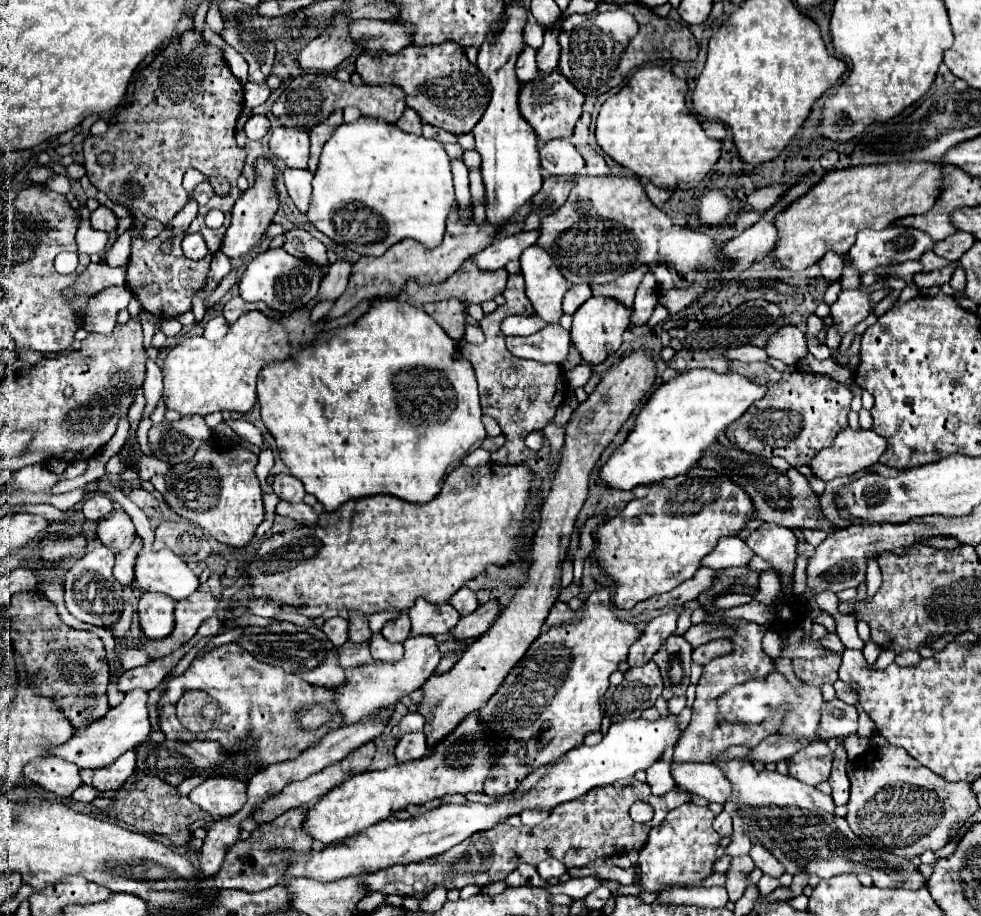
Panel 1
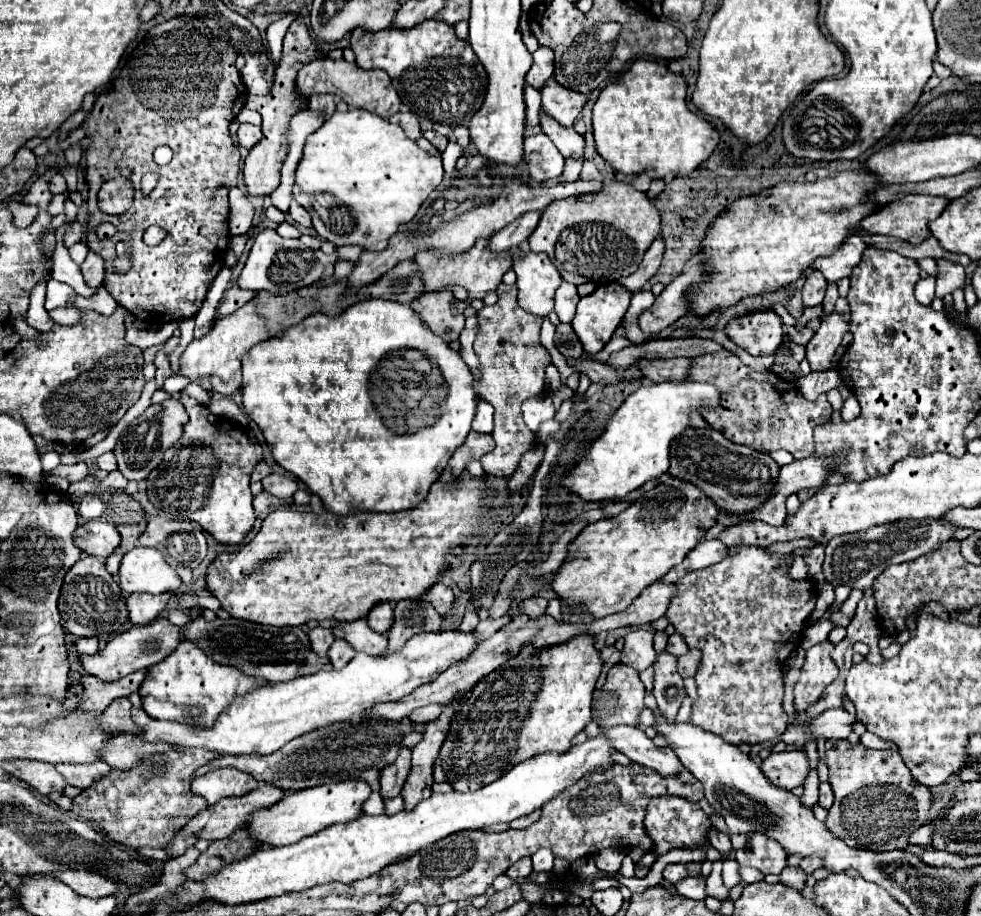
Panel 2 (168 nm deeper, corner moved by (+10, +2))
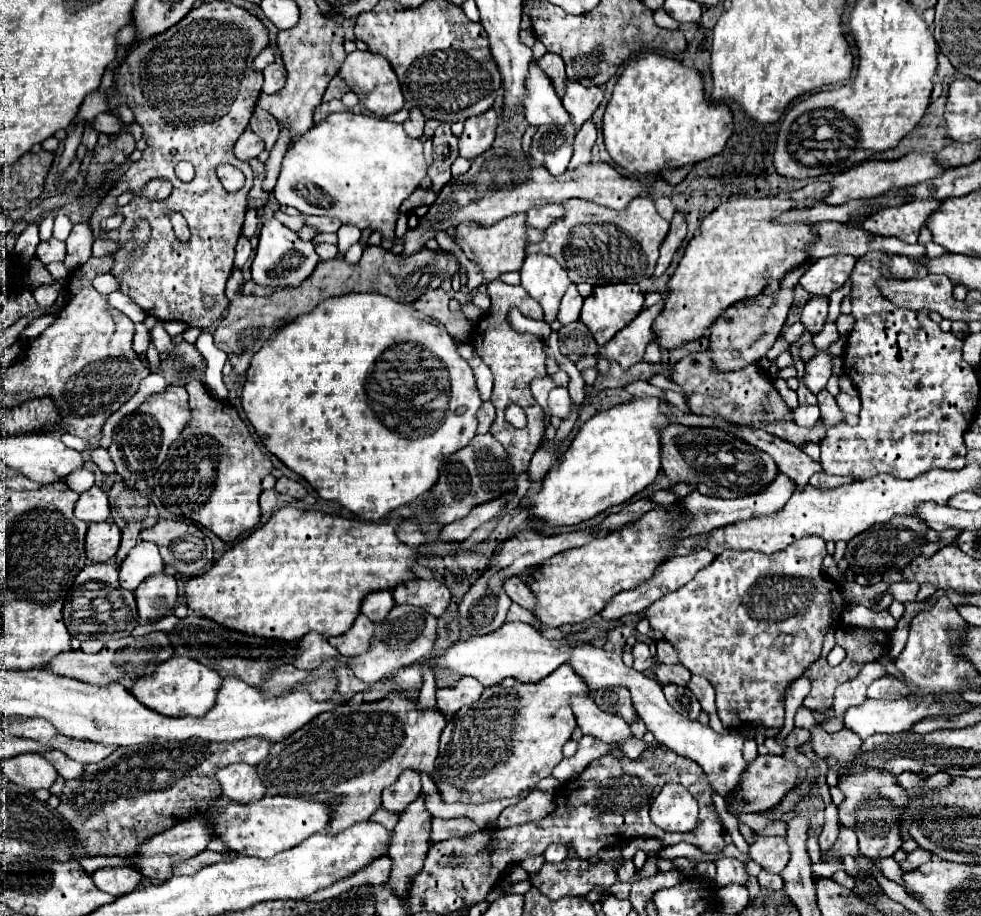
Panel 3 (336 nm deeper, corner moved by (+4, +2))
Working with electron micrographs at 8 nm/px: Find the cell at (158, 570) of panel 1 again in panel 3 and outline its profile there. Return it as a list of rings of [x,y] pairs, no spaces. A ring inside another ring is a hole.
[[[140,541],[120,565],[120,585],[134,591],[146,577],[164,573],[164,561],[158,547],[148,541]]]

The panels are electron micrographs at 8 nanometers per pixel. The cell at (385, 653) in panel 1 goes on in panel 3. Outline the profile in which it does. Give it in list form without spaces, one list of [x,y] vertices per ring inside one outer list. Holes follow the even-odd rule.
[[[358,615],[354,625],[338,635],[338,637],[328,637],[328,641],[338,647],[342,657],[356,657],[356,653],[366,653],[372,645],[372,633],[374,633],[374,623],[366,615]]]

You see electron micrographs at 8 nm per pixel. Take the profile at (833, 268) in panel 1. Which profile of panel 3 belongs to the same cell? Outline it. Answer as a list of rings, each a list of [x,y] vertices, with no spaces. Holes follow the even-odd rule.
[[[820,295],[820,297],[810,297],[810,301],[802,309],[800,321],[804,323],[806,329],[818,333],[822,331],[826,317],[828,317],[828,295]]]

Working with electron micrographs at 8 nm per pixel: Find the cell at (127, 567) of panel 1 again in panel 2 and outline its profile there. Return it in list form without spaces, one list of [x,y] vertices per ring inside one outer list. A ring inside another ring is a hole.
[[[114,491],[110,497],[112,499],[106,505],[106,519],[110,523],[116,523],[116,529],[122,537],[120,547],[106,559],[106,569],[110,569],[110,573],[114,575],[118,573],[122,555],[130,551],[136,545],[138,537],[144,533],[148,517],[140,503],[130,499],[130,495],[126,495],[124,491]]]

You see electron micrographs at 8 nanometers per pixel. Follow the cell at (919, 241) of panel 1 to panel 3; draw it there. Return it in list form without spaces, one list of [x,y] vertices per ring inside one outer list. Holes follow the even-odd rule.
[[[832,255],[824,259],[814,259],[804,275],[800,277],[800,285],[810,295],[830,295],[840,289],[854,269],[852,255]]]

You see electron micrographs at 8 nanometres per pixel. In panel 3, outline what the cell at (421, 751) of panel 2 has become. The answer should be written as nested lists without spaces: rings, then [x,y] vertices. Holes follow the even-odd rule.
[[[420,793],[416,801],[412,801],[412,805],[408,805],[408,809],[404,813],[400,813],[400,821],[394,829],[394,839],[390,843],[390,849],[388,849],[388,855],[392,857],[394,865],[392,865],[392,873],[390,873],[390,879],[388,879],[388,885],[392,885],[394,893],[400,895],[400,893],[406,893],[408,889],[408,881],[420,871],[424,859],[426,859],[426,853],[428,853],[428,833],[430,833],[430,819],[432,815],[428,813],[426,809],[426,795]]]

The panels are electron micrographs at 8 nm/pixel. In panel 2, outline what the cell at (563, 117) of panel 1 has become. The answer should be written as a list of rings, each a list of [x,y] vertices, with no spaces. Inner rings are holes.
[[[556,79],[546,81],[540,93],[542,93],[542,111],[554,117],[564,127],[574,125],[574,121],[580,117],[588,101],[586,95],[562,87],[560,83],[556,83]]]

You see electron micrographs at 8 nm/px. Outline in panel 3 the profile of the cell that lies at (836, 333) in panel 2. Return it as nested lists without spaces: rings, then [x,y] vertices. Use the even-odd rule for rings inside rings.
[[[818,349],[818,353],[806,363],[804,383],[812,393],[818,393],[826,387],[828,379],[832,377],[832,355],[828,351]]]

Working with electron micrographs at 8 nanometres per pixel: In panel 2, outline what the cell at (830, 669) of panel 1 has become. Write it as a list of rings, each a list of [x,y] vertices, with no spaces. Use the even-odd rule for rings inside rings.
[[[822,641],[806,651],[802,677],[796,683],[794,695],[796,695],[796,711],[802,715],[808,705],[812,705],[824,691],[826,685],[830,685],[838,677],[838,667],[830,659],[830,651],[834,649],[832,643]]]

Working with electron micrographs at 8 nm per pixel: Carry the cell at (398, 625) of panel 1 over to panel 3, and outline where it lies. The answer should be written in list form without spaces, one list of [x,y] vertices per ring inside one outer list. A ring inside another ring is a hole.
[[[378,591],[378,593],[372,593],[364,599],[362,603],[362,613],[368,615],[374,623],[380,623],[384,621],[384,617],[390,613],[390,609],[394,607],[394,597],[390,591]]]

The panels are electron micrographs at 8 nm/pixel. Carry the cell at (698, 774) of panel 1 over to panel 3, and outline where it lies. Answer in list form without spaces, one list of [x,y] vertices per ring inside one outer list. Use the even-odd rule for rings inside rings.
[[[572,697],[572,711],[576,713],[578,727],[584,735],[592,735],[604,743],[634,739],[630,725],[618,715],[600,711],[592,697]]]

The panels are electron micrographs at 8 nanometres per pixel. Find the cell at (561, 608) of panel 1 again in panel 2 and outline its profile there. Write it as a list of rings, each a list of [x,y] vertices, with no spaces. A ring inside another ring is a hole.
[[[534,595],[534,597],[530,597],[528,601],[522,601],[522,603],[520,603],[520,611],[526,613],[528,617],[536,619],[536,617],[540,617],[540,615],[546,611],[546,605],[548,605],[548,601],[546,601],[544,597]]]

